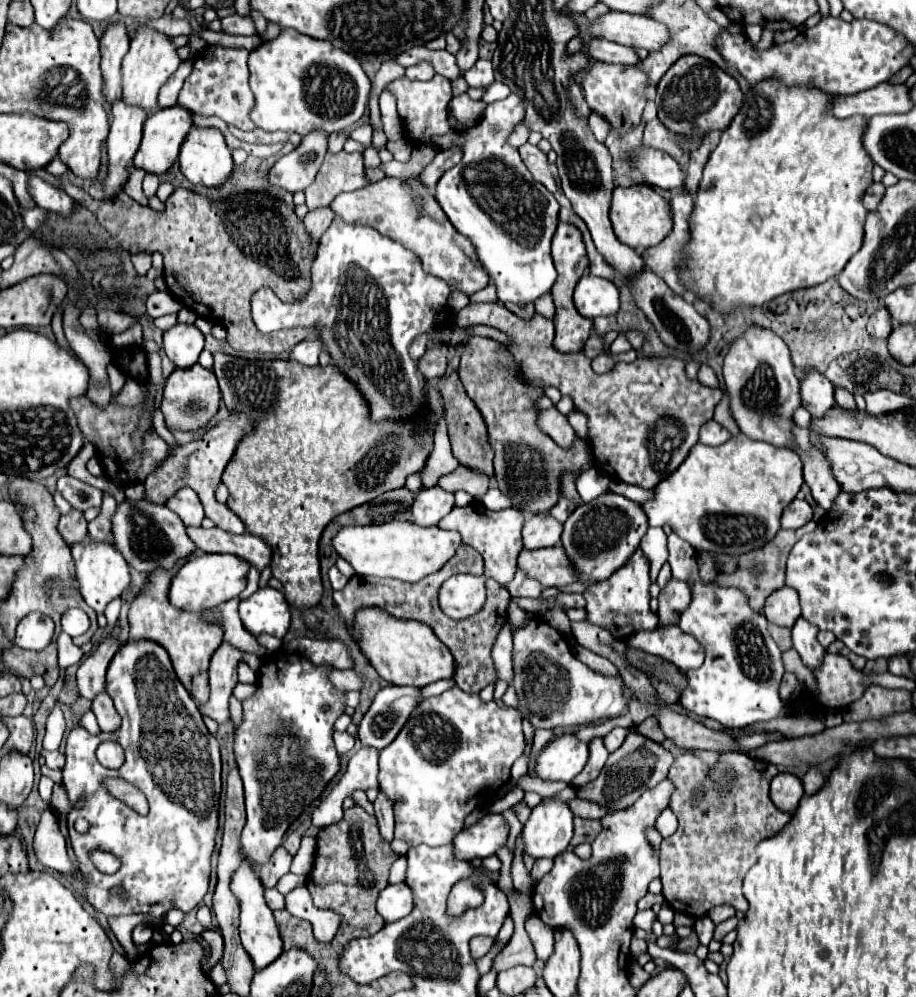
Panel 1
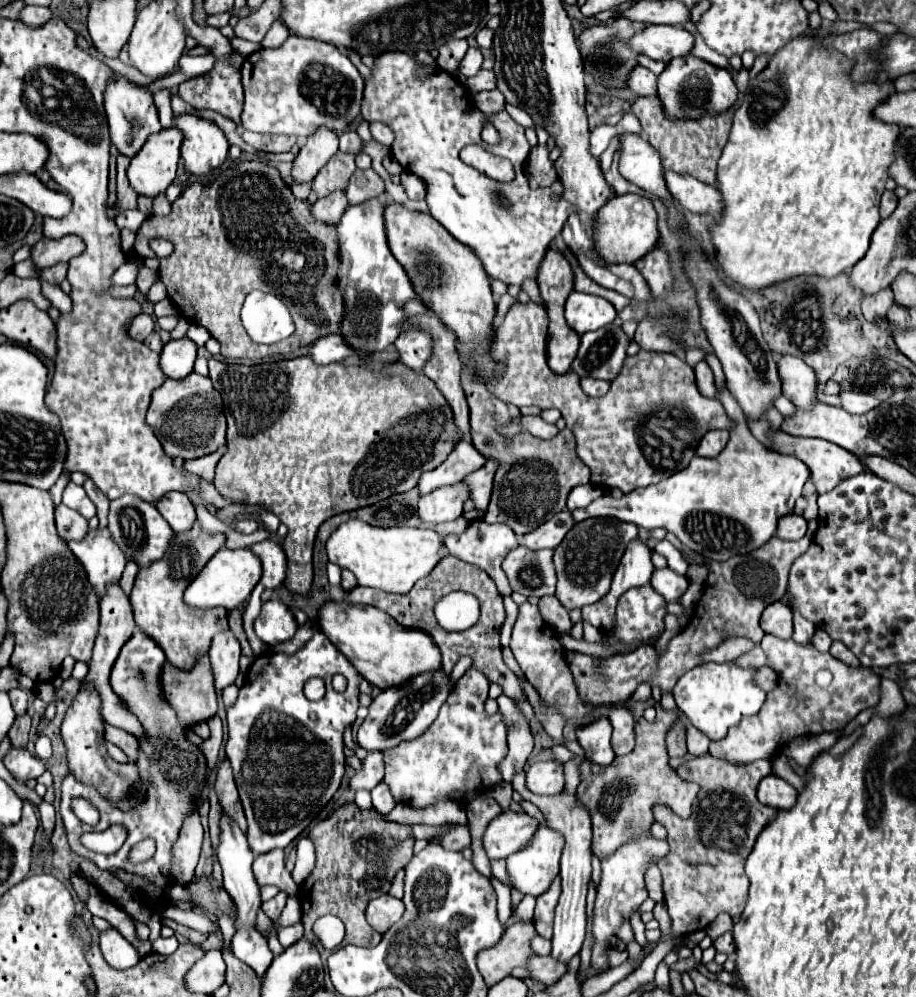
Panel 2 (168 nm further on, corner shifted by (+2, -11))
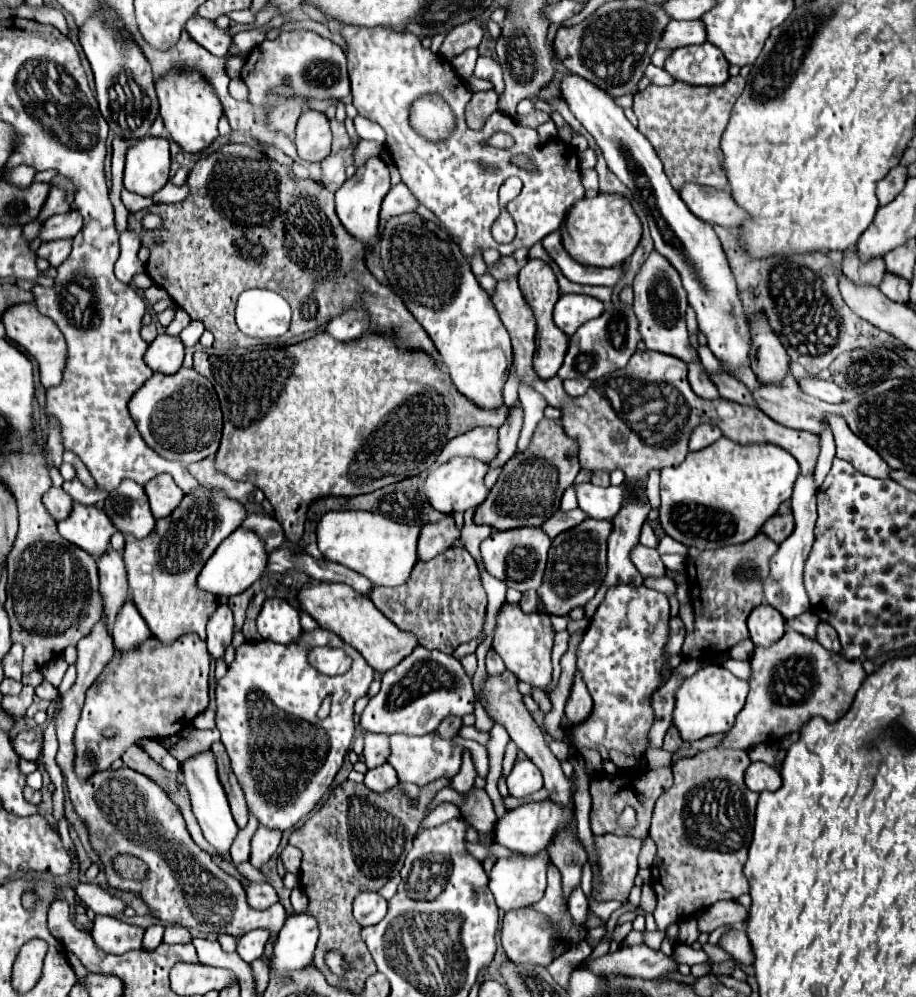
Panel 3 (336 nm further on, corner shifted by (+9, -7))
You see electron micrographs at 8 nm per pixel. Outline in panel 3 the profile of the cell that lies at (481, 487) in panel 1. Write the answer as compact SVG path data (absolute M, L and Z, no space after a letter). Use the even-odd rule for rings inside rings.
M518 403L510 409L508 423L504 423L504 427L498 429L498 455L488 463L490 469L504 465L516 453L516 441L518 441L520 429L522 429L522 409Z

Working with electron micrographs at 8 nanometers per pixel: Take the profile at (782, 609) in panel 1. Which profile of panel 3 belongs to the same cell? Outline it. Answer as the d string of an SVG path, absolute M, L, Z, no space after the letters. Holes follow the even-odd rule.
M762 603L750 613L748 629L754 645L770 645L784 635L786 621L776 609L772 609L772 605Z

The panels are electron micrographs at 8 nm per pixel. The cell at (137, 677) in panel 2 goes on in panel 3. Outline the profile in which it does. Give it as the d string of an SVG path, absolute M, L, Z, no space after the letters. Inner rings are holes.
M124 603L124 607L120 609L120 613L116 617L112 637L114 637L116 653L124 655L128 651L138 649L144 641L148 641L152 637L152 633L148 629L148 625L144 623L142 615L136 611L136 607L132 607L132 603Z

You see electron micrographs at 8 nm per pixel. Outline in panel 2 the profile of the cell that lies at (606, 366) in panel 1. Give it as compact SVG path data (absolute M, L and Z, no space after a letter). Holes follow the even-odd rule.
M587 377L587 379L581 381L581 389L583 389L589 397L599 397L599 395L603 395L603 393L609 389L609 383Z

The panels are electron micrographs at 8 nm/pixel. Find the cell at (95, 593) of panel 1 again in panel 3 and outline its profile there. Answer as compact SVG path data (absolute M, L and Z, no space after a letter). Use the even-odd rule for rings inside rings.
M76 507L72 509L72 515L64 519L64 523L58 523L58 533L70 541L72 545L78 545L80 549L88 551L96 561L108 551L110 537L116 533L112 527L108 515L98 507Z

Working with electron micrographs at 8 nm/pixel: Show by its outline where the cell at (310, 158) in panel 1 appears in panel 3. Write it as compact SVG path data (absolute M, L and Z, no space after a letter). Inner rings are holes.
M306 109L296 127L296 149L298 157L308 163L322 161L324 157L330 155L330 143L332 143L332 133L330 133L330 121L324 113Z

